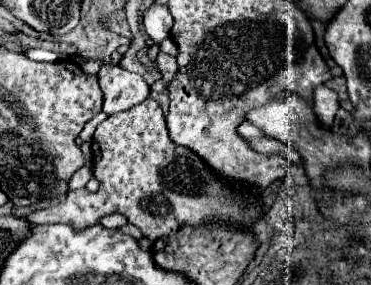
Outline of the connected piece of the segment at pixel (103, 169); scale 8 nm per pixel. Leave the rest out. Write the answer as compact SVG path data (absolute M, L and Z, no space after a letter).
M146 99L138 105L134 105L128 111L120 111L110 115L106 121L102 121L96 127L94 139L92 139L92 155L94 155L94 175L102 181L98 193L90 191L70 191L66 195L66 201L44 211L34 211L26 219L34 225L54 225L64 223L72 225L74 229L86 229L96 225L102 217L120 213L124 215L132 225L136 225L142 235L148 241L158 241L162 237L174 235L182 225L190 225L194 229L210 227L210 225L230 225L234 229L250 231L254 225L264 217L264 197L256 189L250 189L246 183L228 181L222 175L218 175L214 169L210 169L194 151L176 145L166 129L166 119L162 115L160 105L154 99Z

